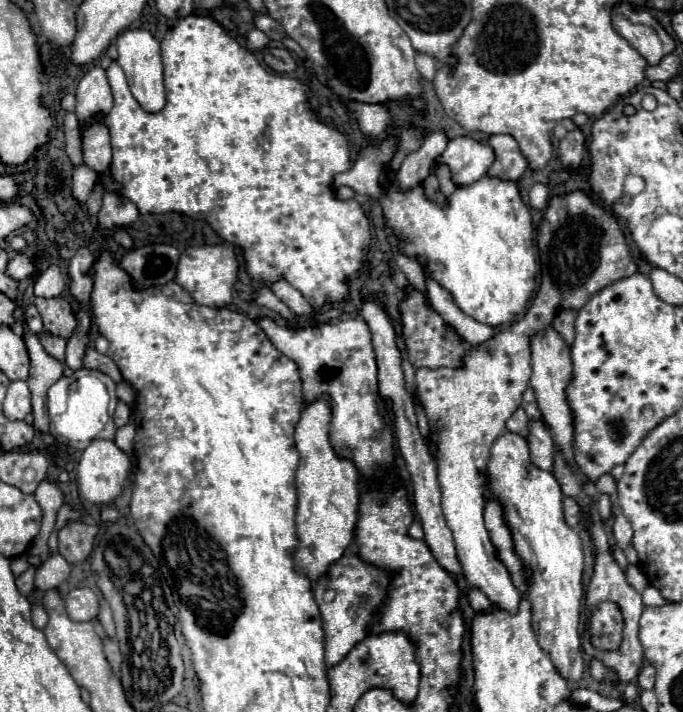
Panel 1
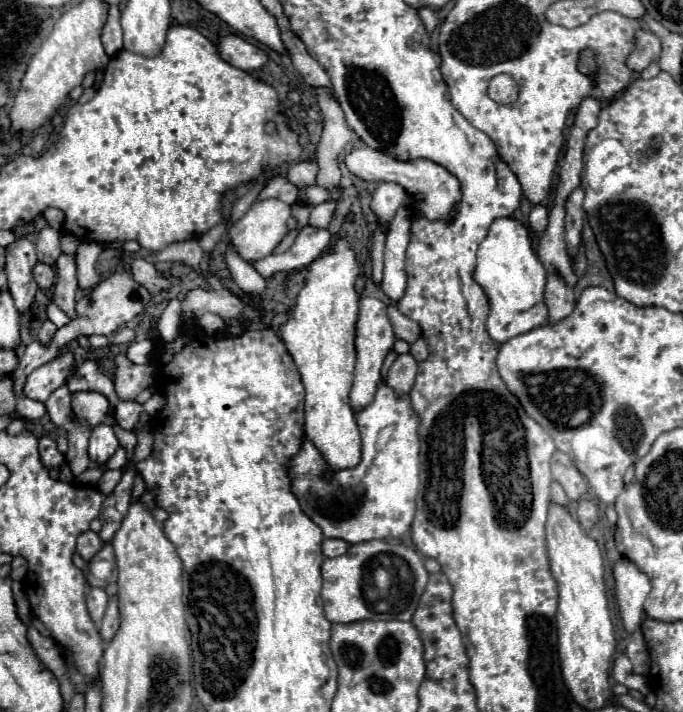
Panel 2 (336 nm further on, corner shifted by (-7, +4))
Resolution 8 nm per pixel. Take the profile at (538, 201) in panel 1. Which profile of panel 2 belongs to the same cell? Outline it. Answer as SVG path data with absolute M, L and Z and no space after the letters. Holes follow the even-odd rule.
M536 205L532 209L532 213L530 213L530 225L538 233L542 233L546 229L546 225L548 225L548 209L544 205Z

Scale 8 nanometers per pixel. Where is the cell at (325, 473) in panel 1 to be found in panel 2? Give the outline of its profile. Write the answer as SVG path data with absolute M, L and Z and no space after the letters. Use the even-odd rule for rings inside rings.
M338 239L328 255L322 255L310 265L306 283L298 293L296 307L292 309L290 319L278 331L302 375L306 389L304 435L322 453L330 473L352 469L362 459L360 431L348 405L356 361L354 325L360 297L354 291L354 281L358 273L360 267L354 251L344 239Z

